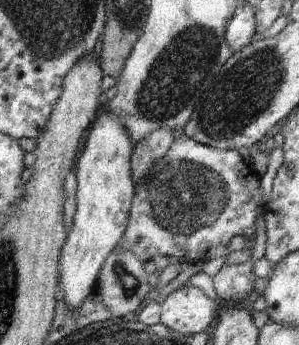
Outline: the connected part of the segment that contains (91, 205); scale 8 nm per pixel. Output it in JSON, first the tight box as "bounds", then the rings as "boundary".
{"bounds":[58,112,135,311],"boundary":[[[109,112],[104,113],[94,120],[87,131],[89,131],[89,135],[81,145],[75,162],[76,181],[78,182],[76,213],[67,230],[58,264],[58,282],[62,290],[62,300],[67,308],[73,311],[77,310],[91,294],[98,282],[98,274],[103,263],[115,246],[120,244],[121,237],[128,225],[132,198],[135,193],[130,167],[130,156],[135,146],[133,146],[122,122],[120,123],[115,115],[111,115]]]}

